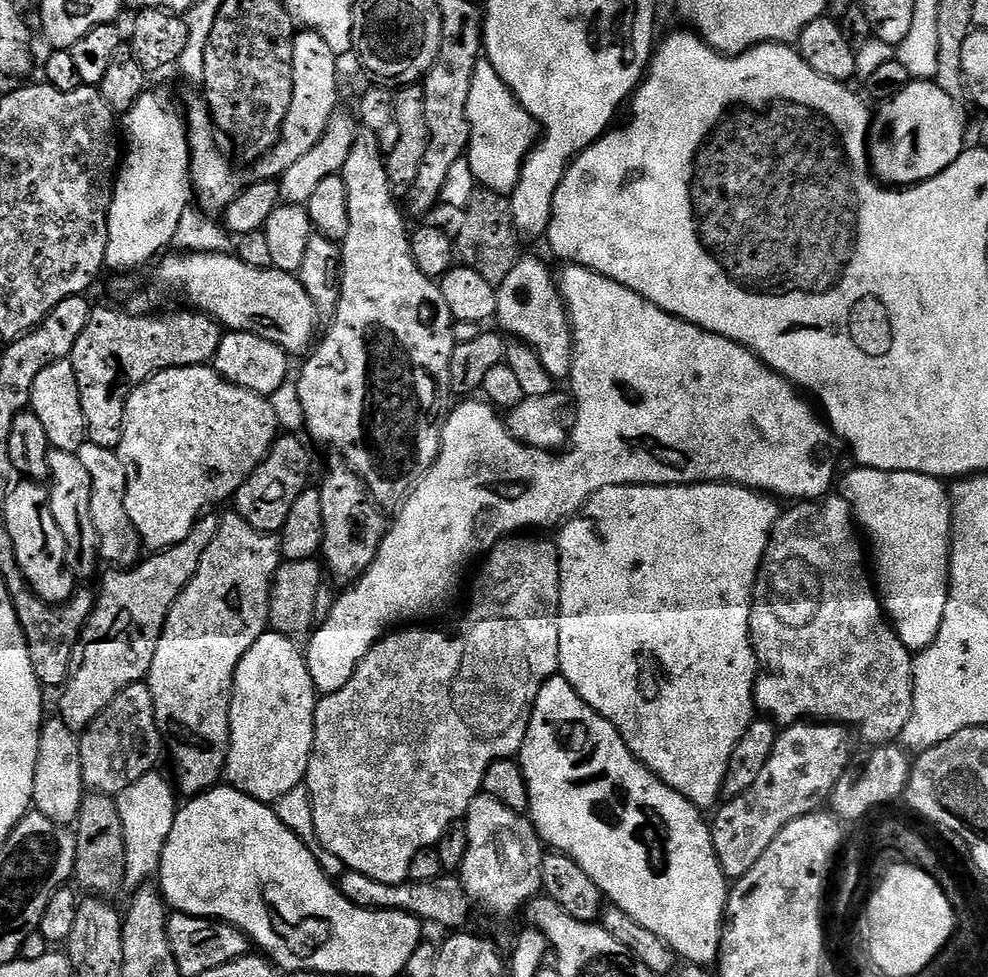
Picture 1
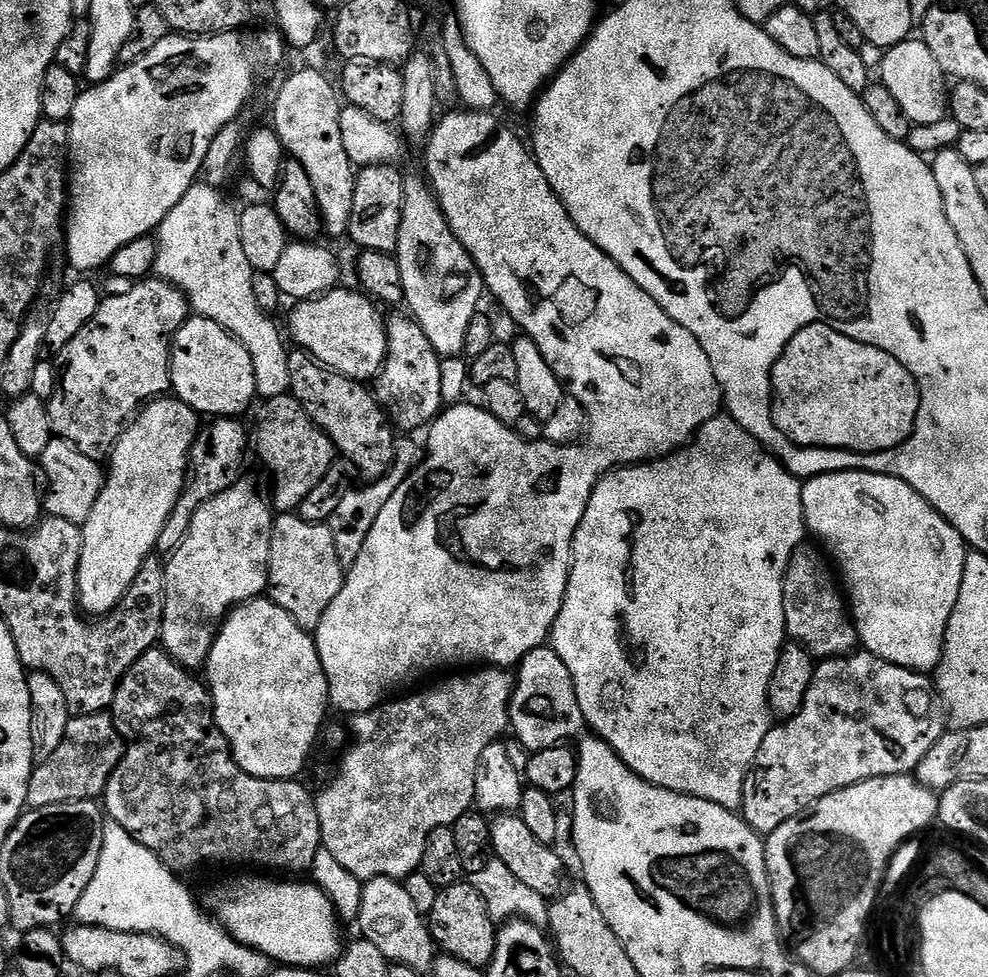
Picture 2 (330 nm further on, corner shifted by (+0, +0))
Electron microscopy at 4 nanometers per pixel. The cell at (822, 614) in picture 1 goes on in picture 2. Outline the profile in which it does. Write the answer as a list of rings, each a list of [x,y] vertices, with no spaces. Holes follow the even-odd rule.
[[[808,547],[796,549],[784,575],[784,631],[793,641],[803,644],[816,658],[851,653],[857,647],[858,637],[845,593],[829,561],[819,551],[816,553]]]

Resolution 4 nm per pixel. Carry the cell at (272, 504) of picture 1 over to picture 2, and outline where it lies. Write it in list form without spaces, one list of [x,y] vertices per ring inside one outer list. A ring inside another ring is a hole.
[[[290,394],[264,400],[261,405],[260,413],[256,416],[256,432],[254,428],[254,452],[255,455],[256,452],[260,455],[261,462],[268,467],[268,472],[272,475],[273,482],[276,483],[276,504],[274,500],[275,511],[280,514],[292,514],[299,509],[302,498],[306,498],[306,494],[310,494],[310,490],[314,490],[314,486],[318,486],[318,482],[322,482],[322,474],[326,474],[326,470],[330,470],[330,466],[332,465],[333,460],[337,459],[338,453],[334,445],[330,442],[328,435],[326,435],[326,433],[324,433],[310,417],[308,417],[306,410],[302,410],[302,406]]]

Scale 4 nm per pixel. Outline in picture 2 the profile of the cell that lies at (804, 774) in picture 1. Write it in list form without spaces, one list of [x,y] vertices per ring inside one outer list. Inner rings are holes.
[[[863,650],[821,659],[798,714],[769,727],[744,783],[739,811],[754,831],[773,832],[782,822],[801,816],[811,804],[839,788],[849,788],[879,776],[915,773],[918,762],[922,762],[930,746],[938,743],[945,731],[945,713],[938,703],[933,681],[925,673],[911,672]]]

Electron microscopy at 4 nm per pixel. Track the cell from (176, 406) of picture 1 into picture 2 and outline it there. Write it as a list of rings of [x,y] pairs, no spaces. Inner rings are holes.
[[[178,399],[150,400],[136,413],[131,423],[125,427],[124,433],[112,445],[112,455],[106,464],[104,488],[98,494],[98,502],[94,502],[94,510],[90,510],[90,518],[82,526],[76,587],[81,613],[99,618],[114,611],[124,601],[126,590],[130,590],[134,578],[138,578],[142,562],[146,562],[156,552],[158,534],[162,534],[162,526],[166,526],[166,518],[170,518],[184,489],[192,444],[196,441],[198,431],[196,420],[198,413]]]

